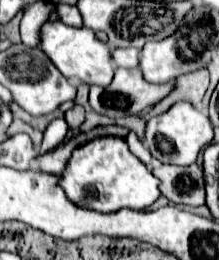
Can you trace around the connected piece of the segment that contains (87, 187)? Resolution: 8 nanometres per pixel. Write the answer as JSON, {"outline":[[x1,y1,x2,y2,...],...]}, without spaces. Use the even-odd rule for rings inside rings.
{"outline":[[101,136,77,146,59,174,59,186,75,206,107,214,121,208,145,210,161,194,159,180,137,156,131,154,127,142,119,136]]}

